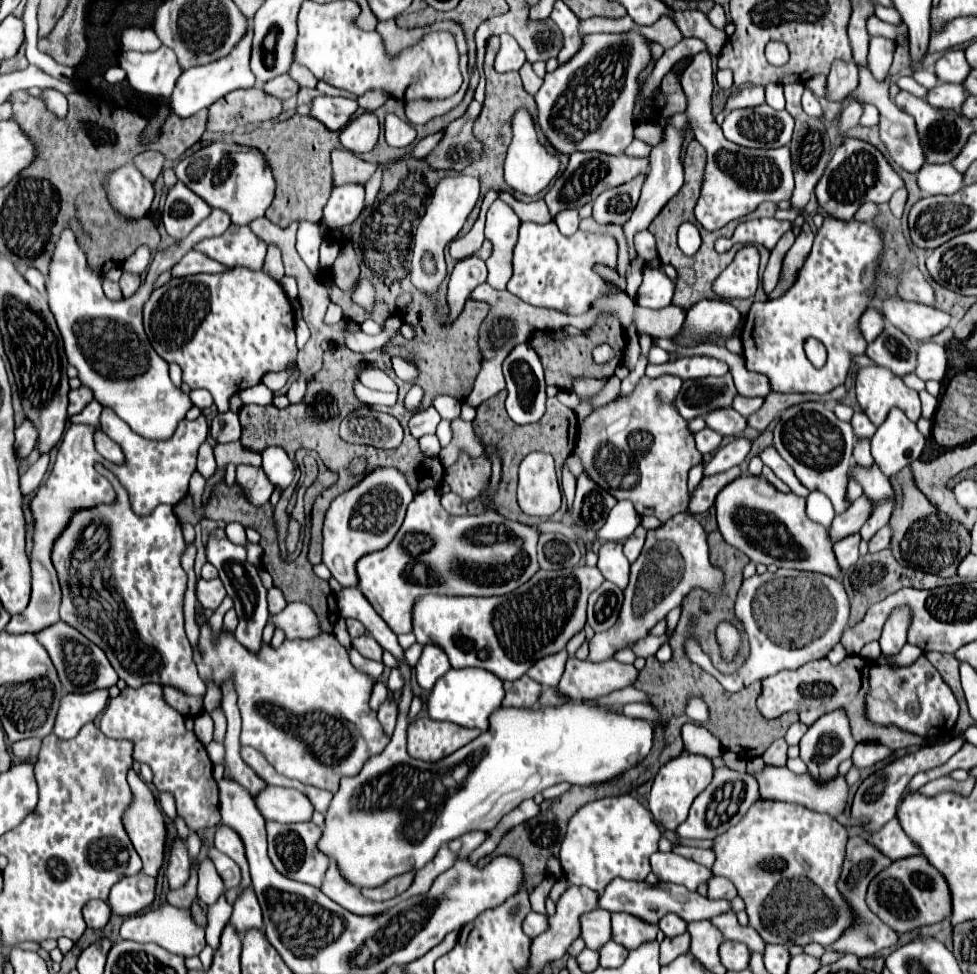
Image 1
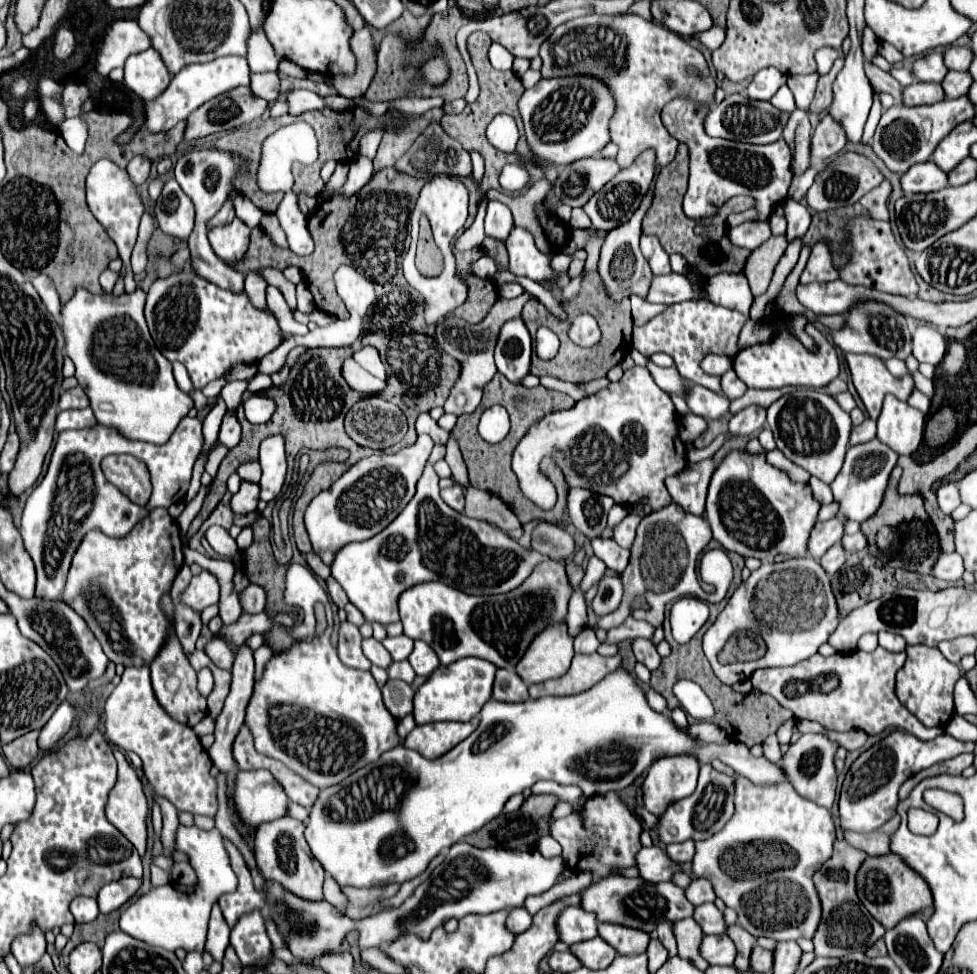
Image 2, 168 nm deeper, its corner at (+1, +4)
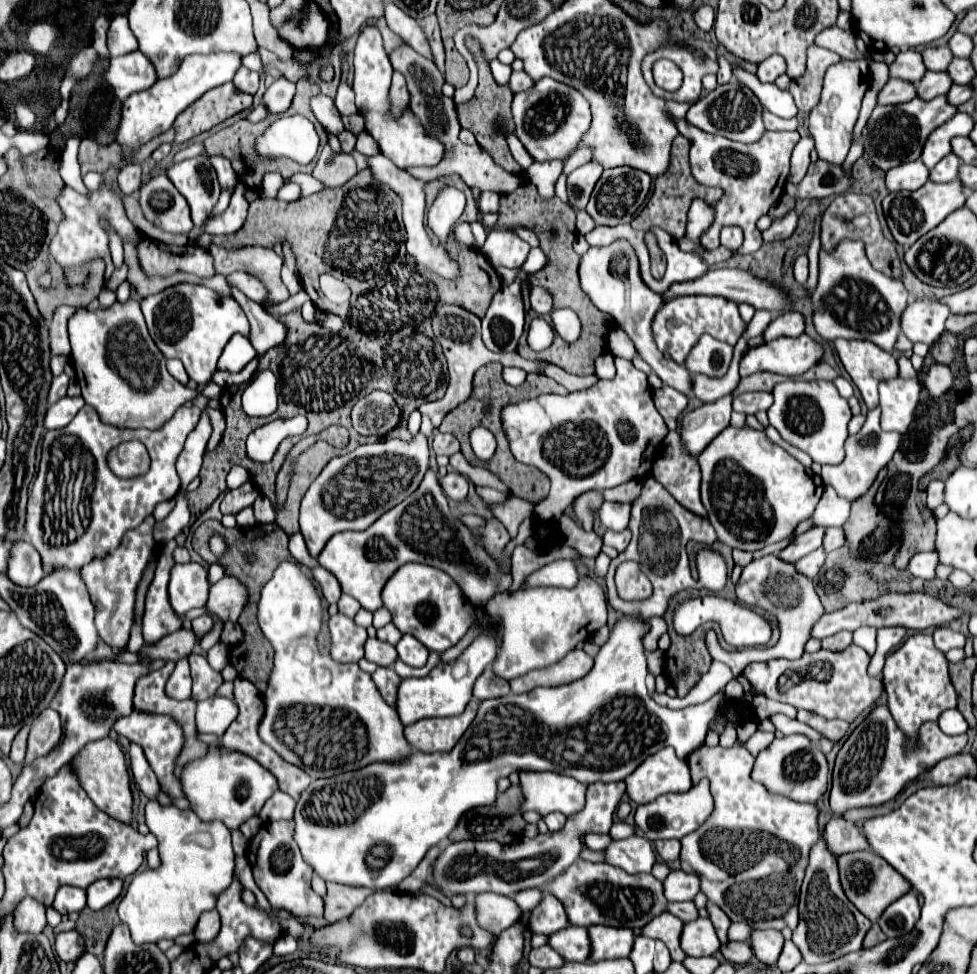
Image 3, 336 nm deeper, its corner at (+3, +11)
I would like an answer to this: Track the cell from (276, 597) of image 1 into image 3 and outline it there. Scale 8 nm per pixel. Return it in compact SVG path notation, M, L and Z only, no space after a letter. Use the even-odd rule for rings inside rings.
M224 576L220 582L212 584L208 596L208 608L214 612L222 622L236 622L248 604L248 590L244 590L242 582L236 578Z

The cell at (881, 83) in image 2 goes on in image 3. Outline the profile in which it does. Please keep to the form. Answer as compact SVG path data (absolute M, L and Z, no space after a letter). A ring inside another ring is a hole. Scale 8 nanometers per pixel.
M838 26L826 28L816 36L816 46L832 50L836 54L840 54L844 60L862 60L864 54L856 48L856 36L854 32L846 32L840 30Z

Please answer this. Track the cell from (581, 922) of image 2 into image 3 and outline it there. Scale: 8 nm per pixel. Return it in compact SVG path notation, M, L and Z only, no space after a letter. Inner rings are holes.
M546 894L542 898L542 902L532 910L532 918L530 918L530 932L540 932L540 934L554 934L556 930L568 928L568 916L564 906L560 906L558 898L554 898L552 894Z

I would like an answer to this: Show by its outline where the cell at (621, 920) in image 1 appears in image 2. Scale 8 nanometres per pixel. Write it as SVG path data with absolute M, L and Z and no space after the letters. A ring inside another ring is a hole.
M598 925L598 935L620 955L640 955L646 951L646 945L650 941L648 933L622 929L622 925Z

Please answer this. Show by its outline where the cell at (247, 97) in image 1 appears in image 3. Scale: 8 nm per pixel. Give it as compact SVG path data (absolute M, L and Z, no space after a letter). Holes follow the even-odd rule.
M232 82L218 86L176 118L176 142L182 144L248 108L252 108L252 94L236 90Z

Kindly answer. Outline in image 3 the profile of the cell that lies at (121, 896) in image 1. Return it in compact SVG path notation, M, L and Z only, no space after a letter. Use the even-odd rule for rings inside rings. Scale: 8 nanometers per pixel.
M104 878L104 880L96 880L92 886L86 888L88 894L88 908L90 910L100 910L104 906L108 906L110 902L114 902L120 892L122 892L122 880L120 878Z

